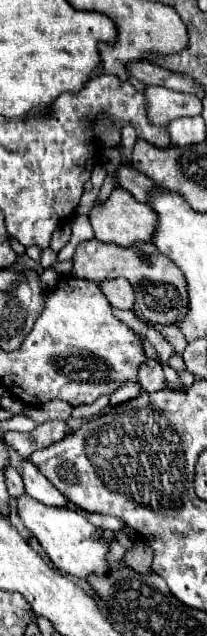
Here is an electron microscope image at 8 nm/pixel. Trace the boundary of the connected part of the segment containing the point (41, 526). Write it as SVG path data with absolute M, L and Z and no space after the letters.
M28 494L18 496L16 502L18 516L22 524L30 530L30 534L40 542L40 546L46 550L48 558L58 570L64 570L70 576L76 578L86 578L90 572L106 572L110 564L106 562L106 552L108 552L108 542L100 540L102 530L92 526L82 514L70 508L56 508L56 506L46 506L34 500Z

